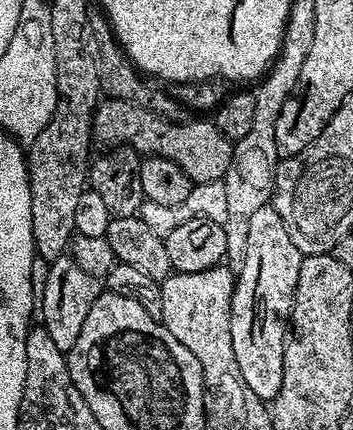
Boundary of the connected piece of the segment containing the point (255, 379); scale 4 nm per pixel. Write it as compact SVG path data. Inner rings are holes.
M272 205L261 207L260 210L252 216L252 221L248 224L248 249L244 249L244 265L237 268L236 271L234 292L232 293L232 305L230 306L230 328L232 329L232 350L236 352L236 365L240 365L240 374L244 376L244 382L248 385L248 389L252 389L252 393L256 393L256 397L260 397L263 401L273 401L276 397L276 393L280 393L280 381L284 381L284 353L286 352L288 342L288 324L292 319L296 281L300 277L300 265L302 264L303 258L302 251L296 249L296 245L292 245L290 231L284 225L280 213L276 213L276 209Z

